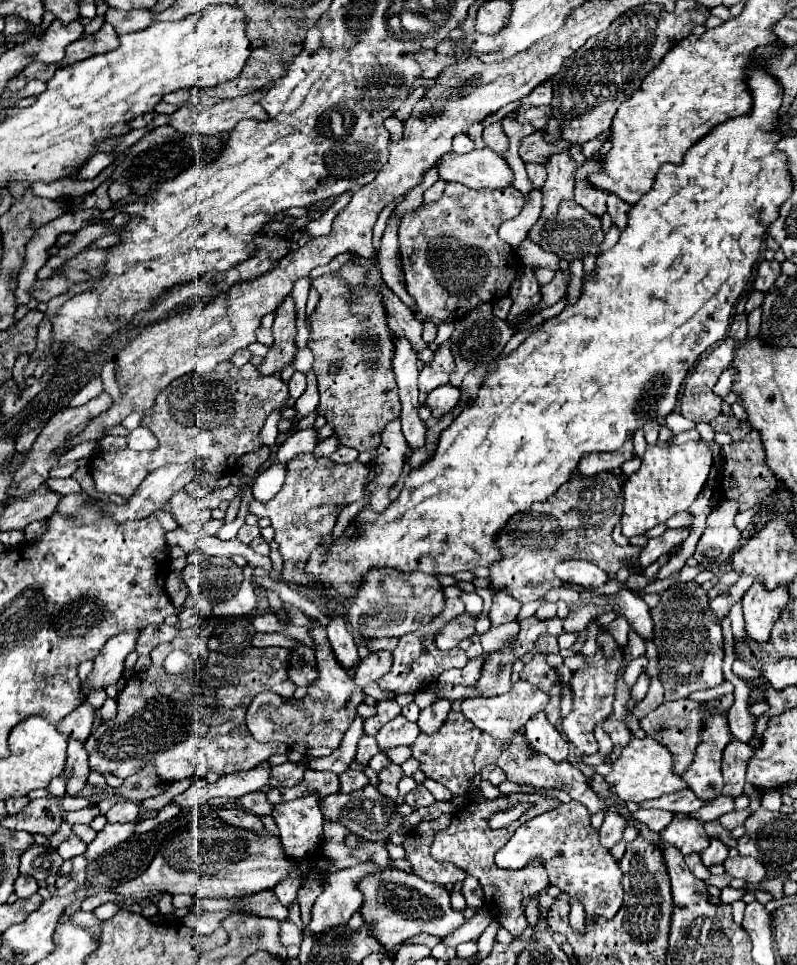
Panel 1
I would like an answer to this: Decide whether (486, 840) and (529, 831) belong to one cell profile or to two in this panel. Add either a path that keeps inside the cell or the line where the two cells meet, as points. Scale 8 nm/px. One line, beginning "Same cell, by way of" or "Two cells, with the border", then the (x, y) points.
Two cells, with the border (515, 832), (510, 841), (495, 855), (496, 866), (504, 870), (521, 870), (531, 865), (534, 860), (537, 860), (541, 862), (543, 869)

